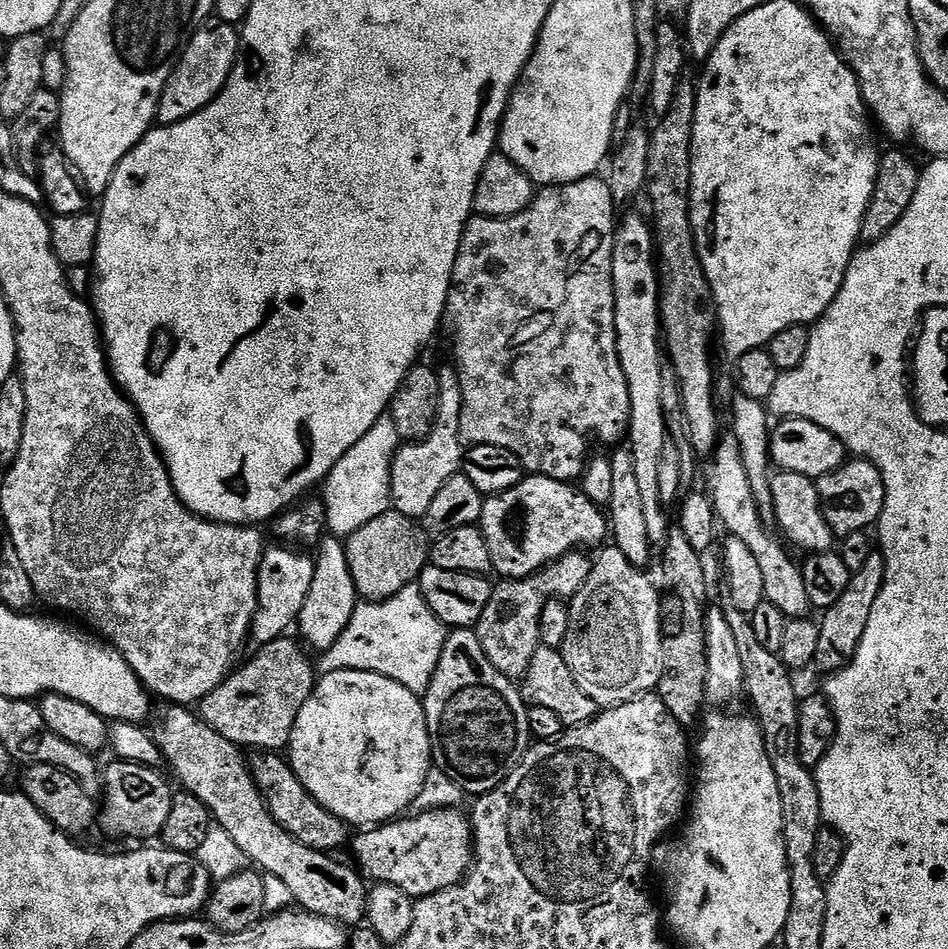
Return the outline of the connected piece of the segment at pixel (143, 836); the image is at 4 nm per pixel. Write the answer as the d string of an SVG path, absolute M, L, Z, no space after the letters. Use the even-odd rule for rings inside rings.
M113 759L111 763L102 772L102 811L98 816L102 828L104 824L110 835L136 840L132 842L148 842L151 836L159 837L170 814L174 788L159 776L157 769L131 764L129 760Z

